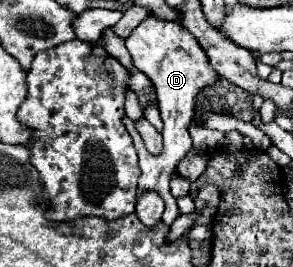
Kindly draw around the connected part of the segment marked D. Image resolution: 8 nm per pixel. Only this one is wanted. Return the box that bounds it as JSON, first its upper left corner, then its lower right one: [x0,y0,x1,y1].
[123,16,218,204]

